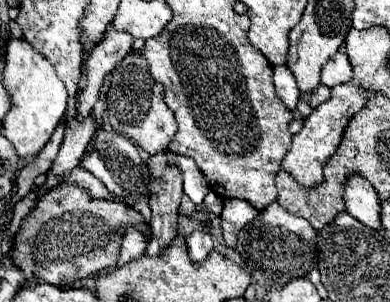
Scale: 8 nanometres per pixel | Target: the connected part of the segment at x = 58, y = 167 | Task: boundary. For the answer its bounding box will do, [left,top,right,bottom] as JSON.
[40,116,96,194]

